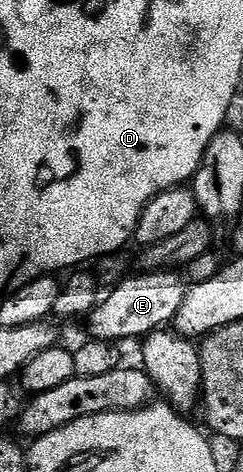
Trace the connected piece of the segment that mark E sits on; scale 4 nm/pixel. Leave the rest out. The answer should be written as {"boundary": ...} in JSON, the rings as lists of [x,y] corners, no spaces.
{"boundary":[[[175,270],[137,272],[126,276],[105,294],[106,298],[104,295],[98,301],[97,307],[89,314],[88,337],[118,344],[125,344],[128,338],[144,339],[146,334],[154,334],[176,319],[179,308],[183,308],[186,289],[186,279]]]}

